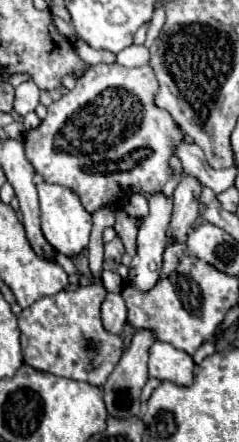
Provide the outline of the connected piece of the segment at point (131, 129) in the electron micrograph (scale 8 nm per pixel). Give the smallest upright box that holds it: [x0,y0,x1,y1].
[23,63,183,213]

